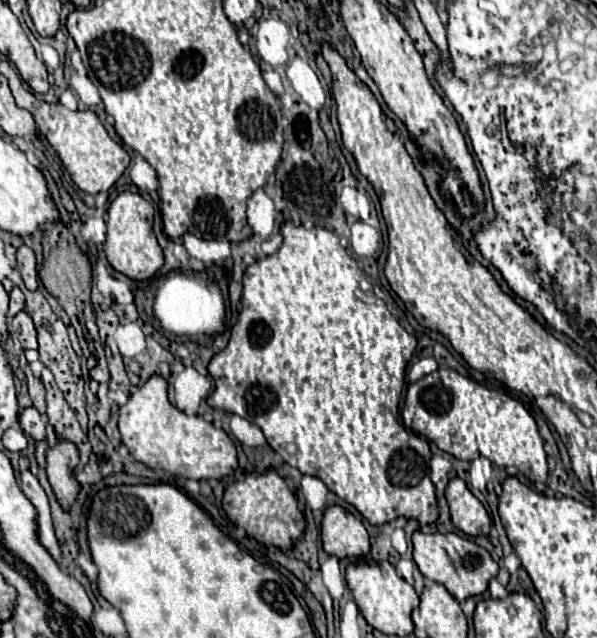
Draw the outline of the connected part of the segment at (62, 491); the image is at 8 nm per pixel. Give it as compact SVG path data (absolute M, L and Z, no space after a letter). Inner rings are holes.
M56 438L56 442L46 448L46 474L64 510L70 508L70 504L78 494L78 482L72 476L76 464L78 464L78 448L72 440Z

